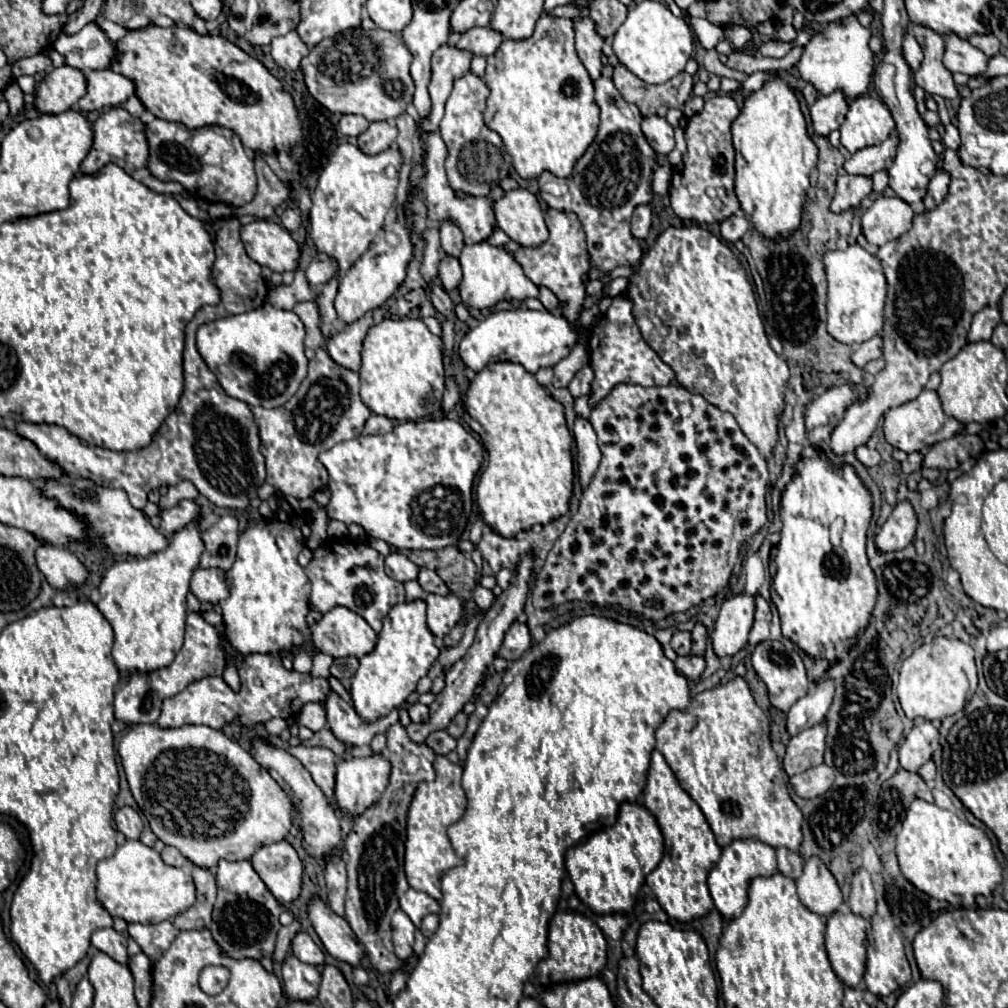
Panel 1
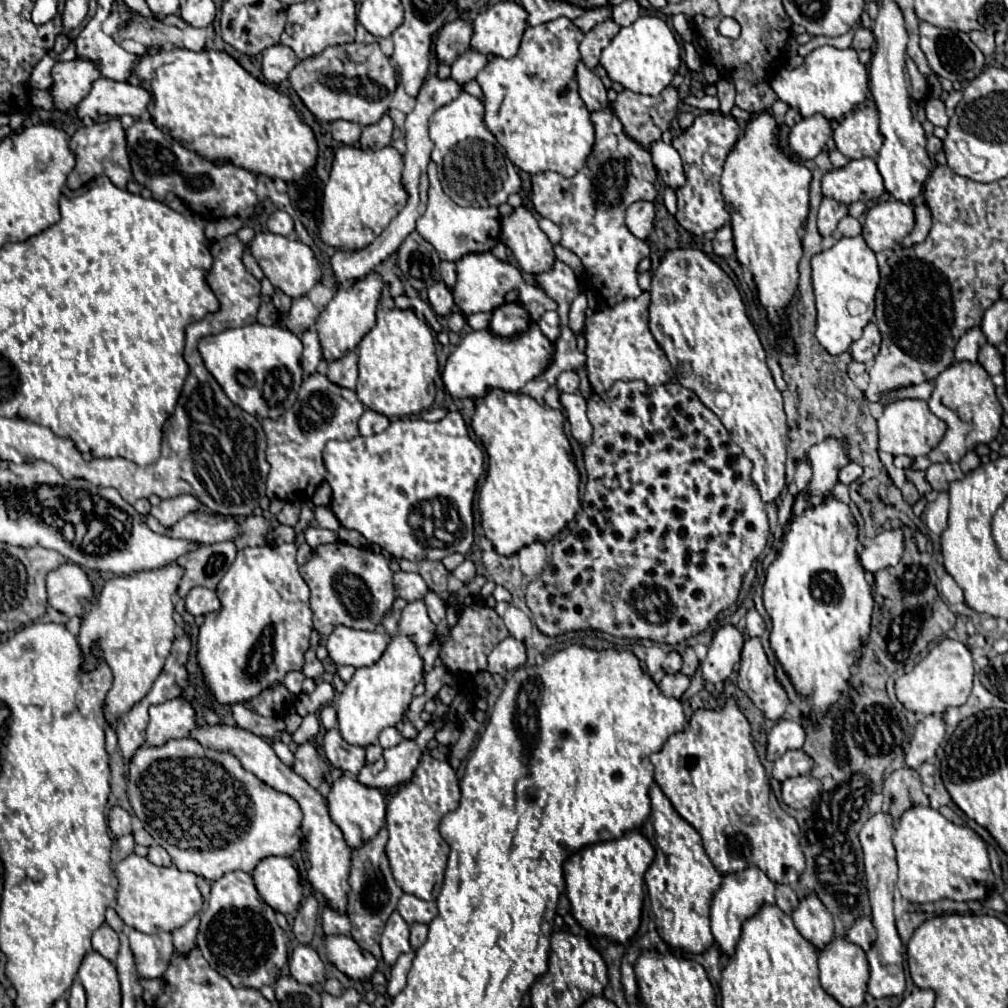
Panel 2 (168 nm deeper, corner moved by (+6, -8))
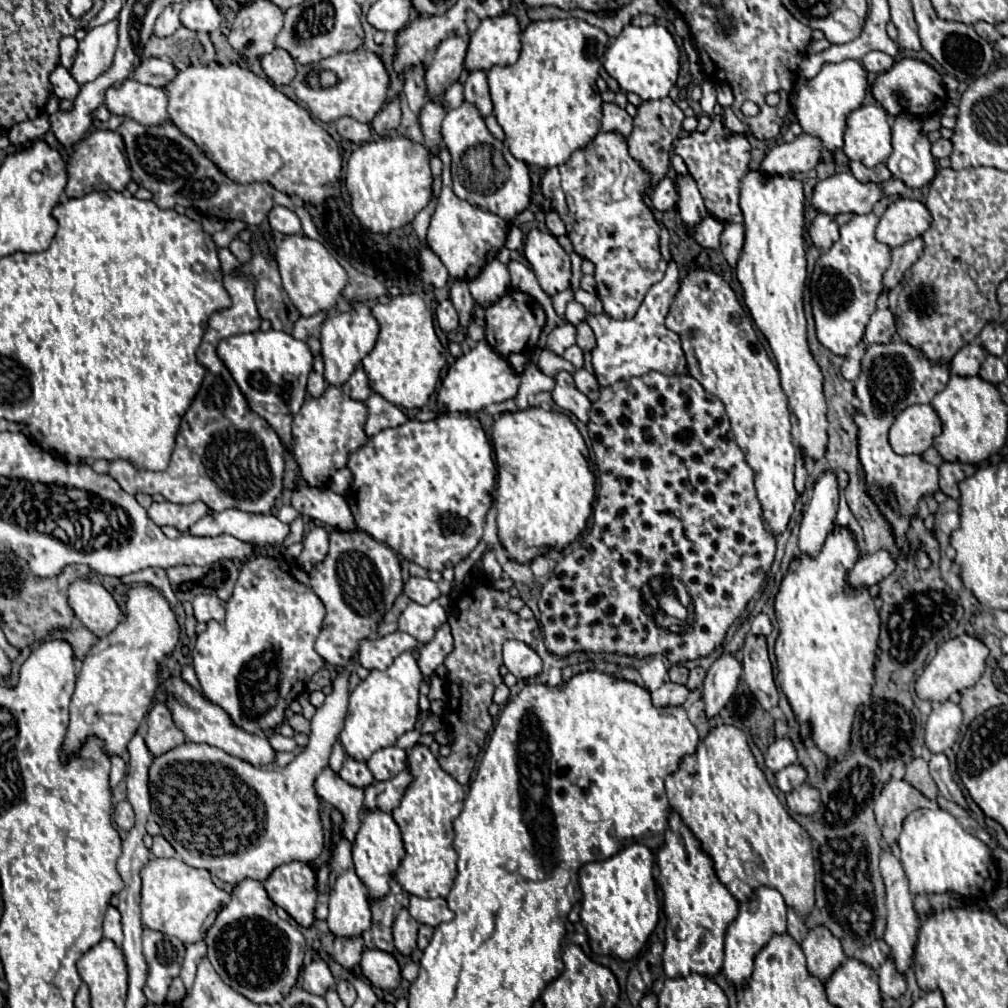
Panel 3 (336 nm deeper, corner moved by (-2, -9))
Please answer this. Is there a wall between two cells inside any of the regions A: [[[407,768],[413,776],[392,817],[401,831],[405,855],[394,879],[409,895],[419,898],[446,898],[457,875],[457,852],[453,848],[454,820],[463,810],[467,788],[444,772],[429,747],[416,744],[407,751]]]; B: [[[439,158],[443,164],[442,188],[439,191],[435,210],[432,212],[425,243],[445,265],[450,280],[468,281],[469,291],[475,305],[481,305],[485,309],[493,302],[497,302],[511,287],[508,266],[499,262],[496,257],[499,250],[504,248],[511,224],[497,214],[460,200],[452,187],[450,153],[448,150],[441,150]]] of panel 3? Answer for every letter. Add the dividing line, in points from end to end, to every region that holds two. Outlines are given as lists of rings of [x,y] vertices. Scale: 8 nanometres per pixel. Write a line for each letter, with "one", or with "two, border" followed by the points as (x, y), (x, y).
A: one
B: two, border (496, 257), (489, 261), (474, 278), (468, 281)

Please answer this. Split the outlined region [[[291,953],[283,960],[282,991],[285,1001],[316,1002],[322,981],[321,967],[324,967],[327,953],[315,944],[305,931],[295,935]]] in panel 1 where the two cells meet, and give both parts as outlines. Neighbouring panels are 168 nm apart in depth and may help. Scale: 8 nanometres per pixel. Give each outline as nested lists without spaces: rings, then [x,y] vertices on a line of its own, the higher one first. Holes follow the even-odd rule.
[[[305,931],[295,935],[290,950],[291,954],[297,957],[297,960],[319,968],[324,967],[325,958],[328,956]]]
[[[291,953],[282,962],[282,991],[285,1001],[316,1002],[322,981],[321,969],[297,960]]]

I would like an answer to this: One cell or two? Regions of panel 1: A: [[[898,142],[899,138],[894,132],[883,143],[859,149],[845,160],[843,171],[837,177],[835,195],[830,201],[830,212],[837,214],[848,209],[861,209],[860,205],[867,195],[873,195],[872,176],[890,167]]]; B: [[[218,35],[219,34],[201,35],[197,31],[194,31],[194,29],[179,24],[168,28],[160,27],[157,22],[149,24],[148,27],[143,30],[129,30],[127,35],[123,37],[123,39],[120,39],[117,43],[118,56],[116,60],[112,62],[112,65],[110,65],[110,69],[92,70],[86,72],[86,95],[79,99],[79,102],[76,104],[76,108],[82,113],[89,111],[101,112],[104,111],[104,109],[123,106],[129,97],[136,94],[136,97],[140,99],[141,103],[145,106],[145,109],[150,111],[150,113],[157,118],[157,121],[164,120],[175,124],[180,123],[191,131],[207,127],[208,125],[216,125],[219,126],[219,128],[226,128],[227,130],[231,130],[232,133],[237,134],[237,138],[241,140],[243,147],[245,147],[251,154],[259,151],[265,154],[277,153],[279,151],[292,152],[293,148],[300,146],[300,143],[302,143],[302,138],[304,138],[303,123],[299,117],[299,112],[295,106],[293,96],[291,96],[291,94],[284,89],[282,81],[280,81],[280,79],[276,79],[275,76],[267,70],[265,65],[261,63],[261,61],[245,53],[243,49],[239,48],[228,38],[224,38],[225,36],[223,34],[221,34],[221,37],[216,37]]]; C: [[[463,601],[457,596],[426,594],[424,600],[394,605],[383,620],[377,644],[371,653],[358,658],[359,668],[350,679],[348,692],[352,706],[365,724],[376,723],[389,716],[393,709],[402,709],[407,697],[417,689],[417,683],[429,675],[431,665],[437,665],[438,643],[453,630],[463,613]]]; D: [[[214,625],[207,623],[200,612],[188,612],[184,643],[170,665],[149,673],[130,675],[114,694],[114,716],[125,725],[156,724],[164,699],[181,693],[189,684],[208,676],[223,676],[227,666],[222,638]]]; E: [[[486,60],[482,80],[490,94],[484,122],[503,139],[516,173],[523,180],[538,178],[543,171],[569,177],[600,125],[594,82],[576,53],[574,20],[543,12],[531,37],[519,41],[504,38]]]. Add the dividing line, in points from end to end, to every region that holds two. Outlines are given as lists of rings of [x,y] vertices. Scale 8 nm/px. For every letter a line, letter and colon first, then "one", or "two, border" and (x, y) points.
A: two, border (843, 171), (850, 175), (864, 175), (871, 178)
B: two, border (110, 69), (126, 76), (134, 84), (136, 93)
C: two, border (424, 600), (425, 621), (429, 631), (437, 641)
D: one
E: one

